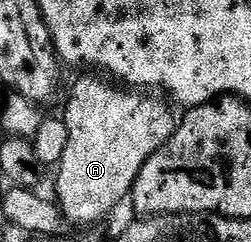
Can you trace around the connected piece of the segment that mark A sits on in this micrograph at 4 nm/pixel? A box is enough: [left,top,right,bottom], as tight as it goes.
[55,75,176,226]

